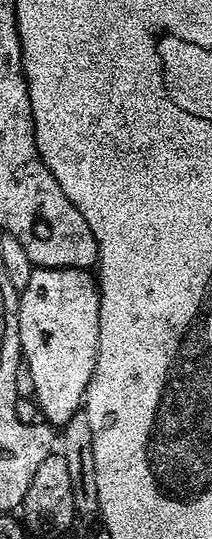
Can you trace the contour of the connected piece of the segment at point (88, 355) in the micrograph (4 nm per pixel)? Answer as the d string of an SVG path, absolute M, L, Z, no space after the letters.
M33 268L30 283L20 293L18 331L22 360L30 365L38 387L64 385L65 403L79 406L94 371L99 330L100 290L91 272Z

